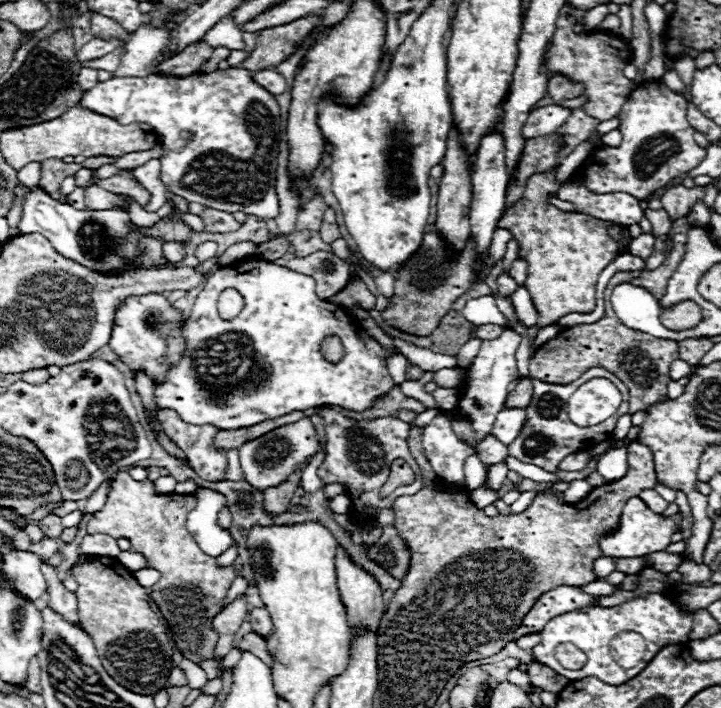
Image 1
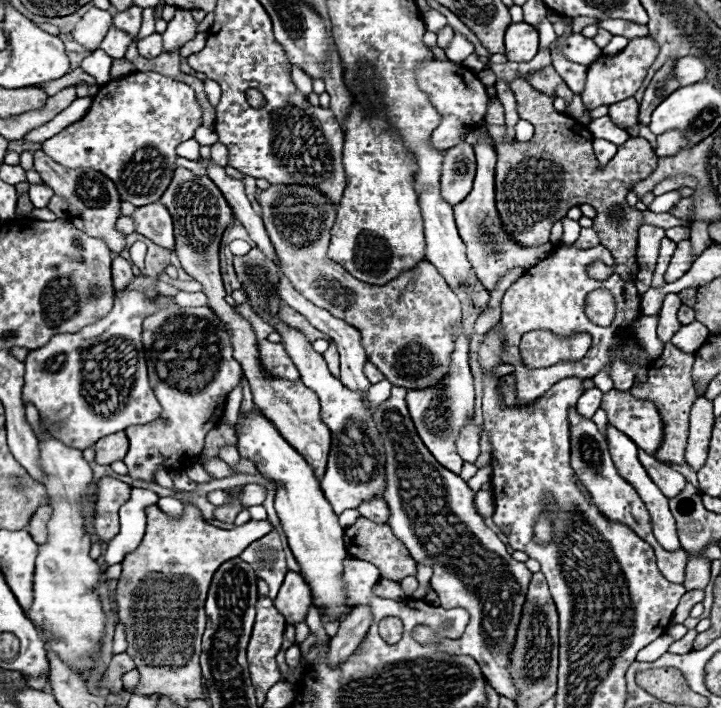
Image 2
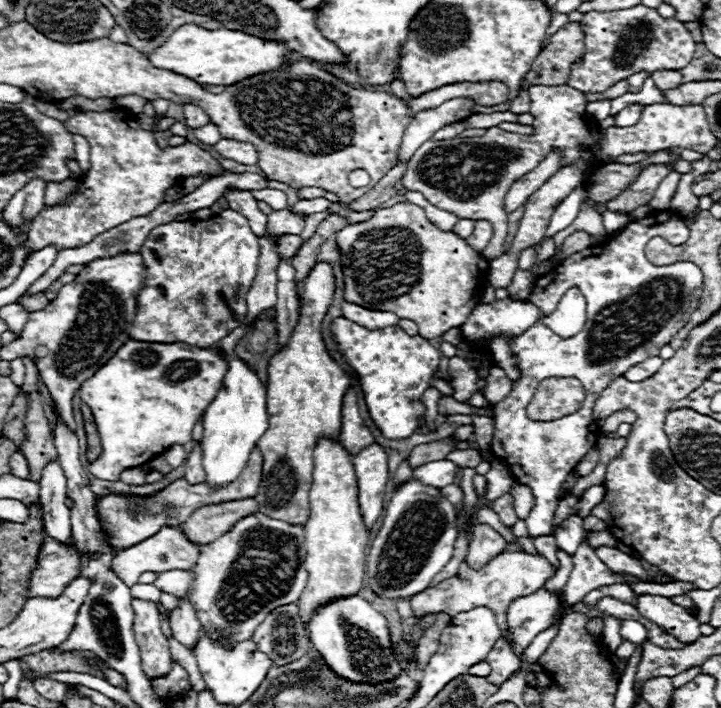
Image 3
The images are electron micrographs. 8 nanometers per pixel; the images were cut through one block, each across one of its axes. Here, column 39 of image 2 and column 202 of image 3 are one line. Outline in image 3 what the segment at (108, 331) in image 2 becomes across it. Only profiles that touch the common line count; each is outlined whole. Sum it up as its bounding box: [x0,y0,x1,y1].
[78,340,228,480]

